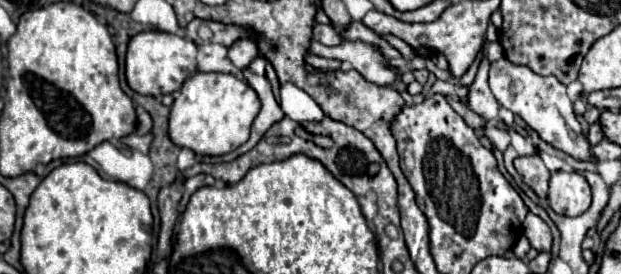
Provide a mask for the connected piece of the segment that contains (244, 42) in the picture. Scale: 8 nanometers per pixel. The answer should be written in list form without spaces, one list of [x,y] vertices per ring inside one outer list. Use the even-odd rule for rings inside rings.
[[[238,39],[228,47],[228,59],[234,63],[234,67],[238,69],[246,69],[250,65],[250,61],[258,57],[258,47],[252,39]]]

